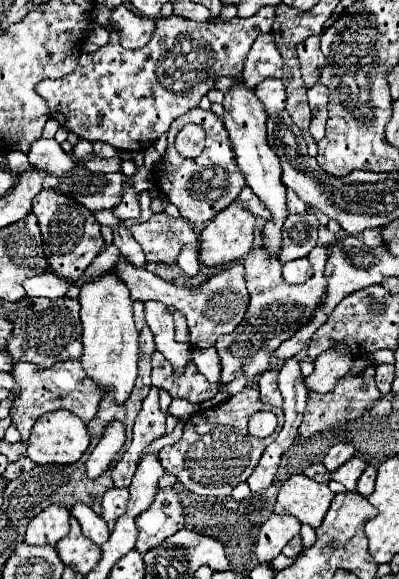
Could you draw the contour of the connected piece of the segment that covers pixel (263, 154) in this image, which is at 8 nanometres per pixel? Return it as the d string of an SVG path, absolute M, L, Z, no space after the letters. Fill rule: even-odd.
M243 82L235 84L223 100L225 106L225 116L223 116L223 124L229 132L229 138L233 142L233 152L235 152L235 160L237 166L241 170L241 174L247 180L247 186L259 196L259 200L269 208L271 218L265 222L261 234L263 234L263 248L271 258L279 258L281 254L281 240L283 240L283 224L289 216L287 210L287 188L281 182L281 164L277 154L271 150L271 146L267 144L267 130L265 130L265 120L267 114L261 106L261 102L255 98L255 92L251 88L245 88Z

